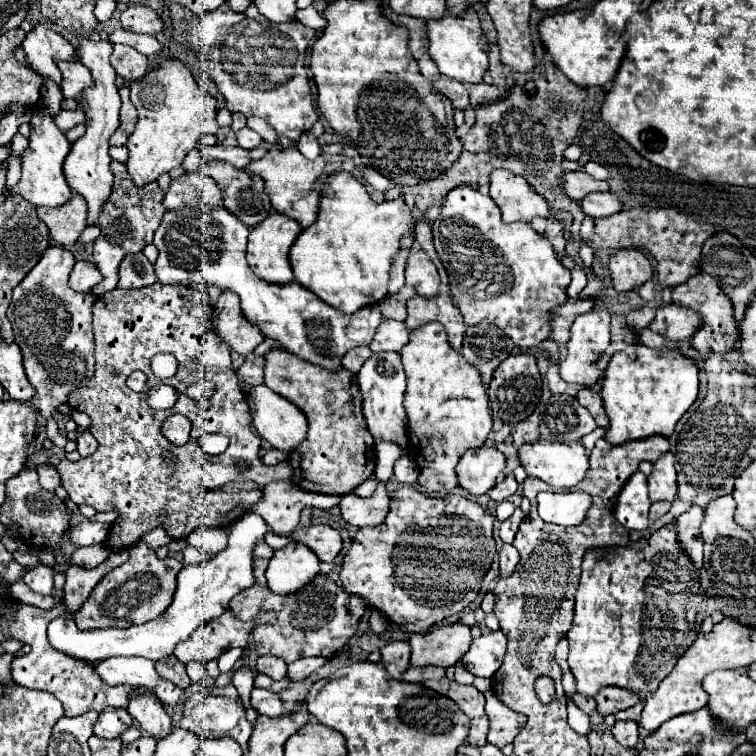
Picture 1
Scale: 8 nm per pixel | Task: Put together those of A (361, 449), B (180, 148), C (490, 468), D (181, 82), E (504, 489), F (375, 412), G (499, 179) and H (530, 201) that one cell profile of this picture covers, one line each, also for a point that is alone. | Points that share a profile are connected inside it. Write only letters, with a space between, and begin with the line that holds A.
A
B D
C
E
F
G H

